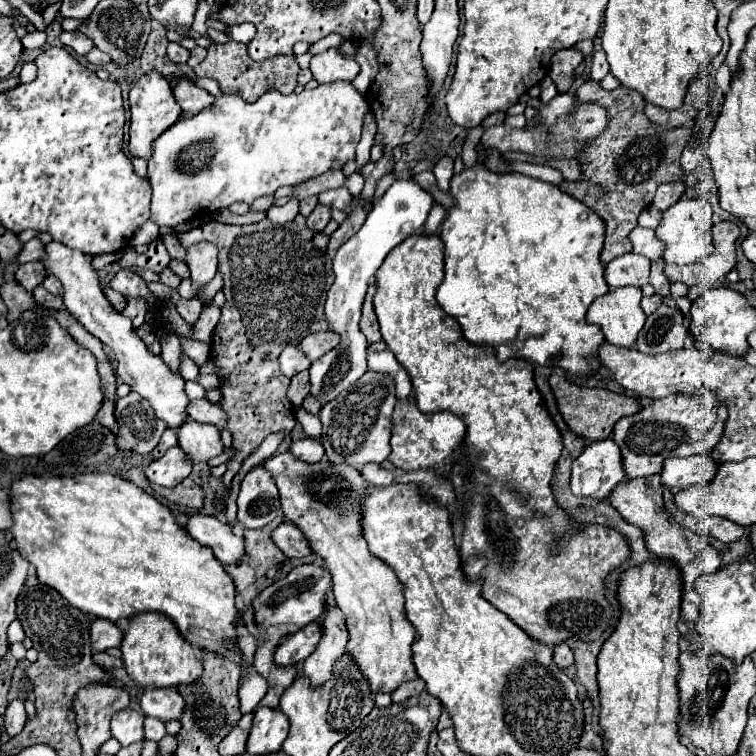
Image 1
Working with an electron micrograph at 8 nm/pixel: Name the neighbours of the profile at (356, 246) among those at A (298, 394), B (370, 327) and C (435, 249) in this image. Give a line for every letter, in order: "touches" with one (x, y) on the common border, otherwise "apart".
A: touches (308, 383)
B: touches (360, 314)
C: touches (391, 250)

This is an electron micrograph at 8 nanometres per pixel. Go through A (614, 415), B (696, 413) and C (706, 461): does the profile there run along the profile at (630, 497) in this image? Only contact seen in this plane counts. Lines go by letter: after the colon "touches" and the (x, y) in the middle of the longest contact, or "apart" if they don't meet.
A: apart
B: touches (644, 476)
C: touches (661, 481)

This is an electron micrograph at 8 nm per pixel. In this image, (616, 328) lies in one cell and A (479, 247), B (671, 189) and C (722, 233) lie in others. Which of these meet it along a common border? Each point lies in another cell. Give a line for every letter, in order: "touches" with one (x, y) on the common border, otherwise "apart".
A: touches (595, 323)
B: apart
C: apart

